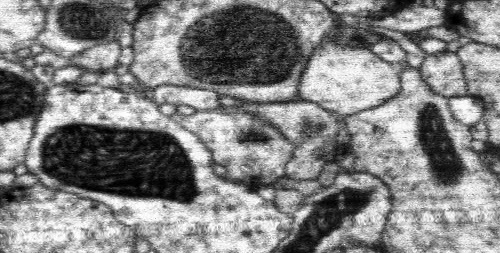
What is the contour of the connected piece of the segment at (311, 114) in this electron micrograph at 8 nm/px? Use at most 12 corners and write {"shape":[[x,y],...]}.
{"shape":[[306,100],[244,102],[293,143],[286,175],[317,179],[346,120]]}

